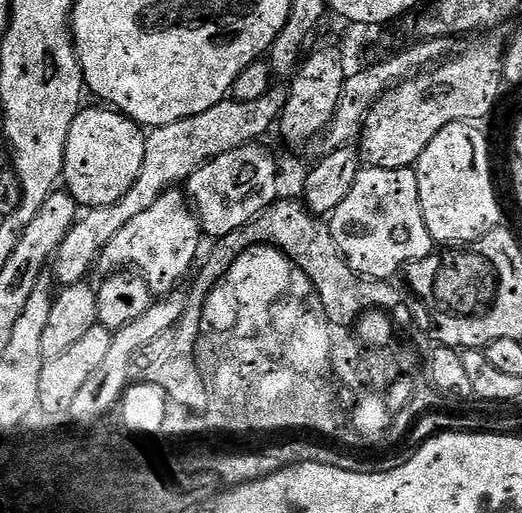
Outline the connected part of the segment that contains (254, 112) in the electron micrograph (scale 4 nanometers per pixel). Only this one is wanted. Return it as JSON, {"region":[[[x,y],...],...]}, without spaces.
{"region":[[[271,89],[258,100],[225,99],[201,115],[151,130],[145,136],[146,152],[142,170],[130,191],[117,204],[87,210],[72,224],[66,239],[62,239],[57,247],[56,256],[50,262],[50,273],[52,271],[56,276],[57,286],[77,285],[79,281],[85,280],[89,276],[88,271],[97,264],[100,252],[114,235],[139,212],[150,207],[164,190],[185,182],[196,169],[218,155],[261,140],[260,137],[277,124],[286,97],[285,90]]]}

